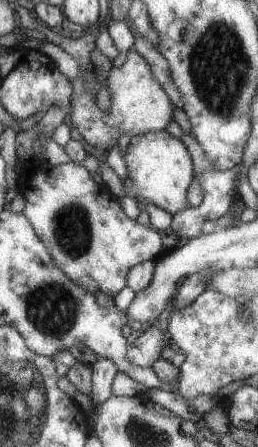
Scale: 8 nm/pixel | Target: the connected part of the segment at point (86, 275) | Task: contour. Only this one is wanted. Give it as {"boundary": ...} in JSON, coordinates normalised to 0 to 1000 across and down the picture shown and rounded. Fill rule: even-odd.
{"boundary":[[[128,353],[124,358],[101,360],[81,369],[81,383],[66,389],[66,423],[62,427],[81,430],[81,436],[97,445],[97,459],[85,470],[85,479],[120,499],[136,526],[159,537],[159,544],[174,550],[174,557],[190,564],[205,588],[283,631],[291,638],[318,642],[337,649],[357,660],[376,653],[399,653],[419,662],[442,662],[461,655],[469,647],[488,640],[488,611],[500,606],[504,597],[523,591],[547,588],[562,582],[601,584],[609,575],[632,566],[643,557],[643,528],[578,503],[543,503],[523,492],[484,485],[469,461],[461,459],[457,443],[446,441],[422,421],[407,414],[407,407],[368,409],[345,391],[337,378],[329,378],[314,365],[260,362],[248,367],[217,367],[202,371],[182,360],[155,353]]]}

